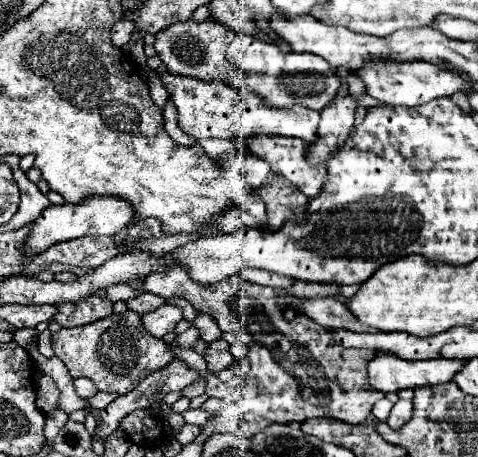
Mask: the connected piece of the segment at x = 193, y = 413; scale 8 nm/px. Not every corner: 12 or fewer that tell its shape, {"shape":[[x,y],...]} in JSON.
{"shape":[[186,410],[184,420],[204,426],[216,414],[206,410]]}

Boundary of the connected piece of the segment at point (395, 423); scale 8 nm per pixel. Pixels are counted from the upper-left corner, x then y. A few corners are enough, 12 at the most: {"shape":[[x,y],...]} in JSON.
{"shape":[[398,400],[390,412],[388,426],[400,430],[412,418],[412,402]]}

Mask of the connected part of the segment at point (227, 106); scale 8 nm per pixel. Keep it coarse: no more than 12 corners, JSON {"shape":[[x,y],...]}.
{"shape":[[164,72],[180,128],[242,144],[318,140],[320,112]]}

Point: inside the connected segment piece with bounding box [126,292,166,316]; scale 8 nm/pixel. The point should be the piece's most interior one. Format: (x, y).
(147, 302)

